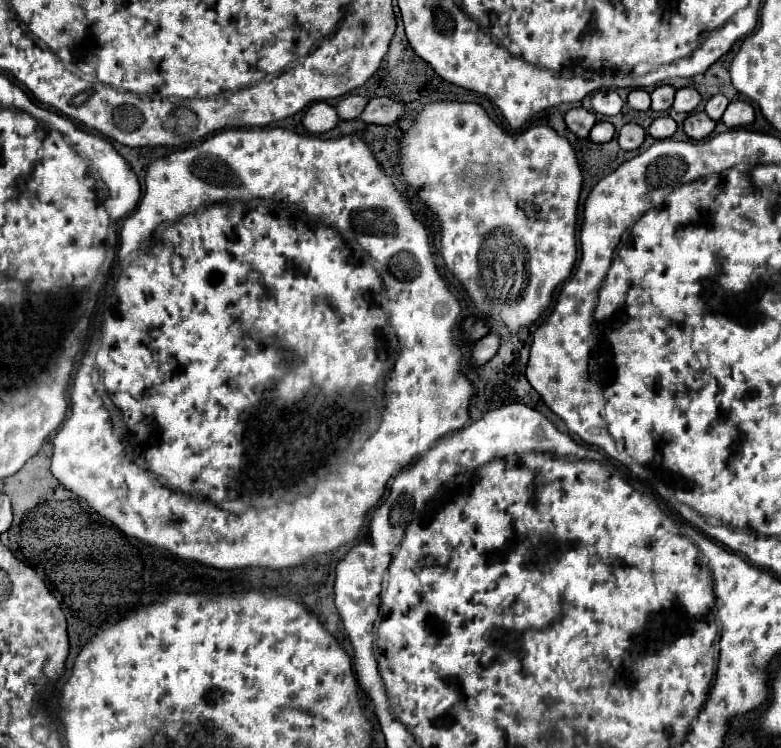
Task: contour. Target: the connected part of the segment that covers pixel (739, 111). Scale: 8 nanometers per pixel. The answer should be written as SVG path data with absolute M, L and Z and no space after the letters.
M731 102L721 118L721 122L727 126L727 128L739 128L739 126L747 126L755 120L755 110L749 102Z

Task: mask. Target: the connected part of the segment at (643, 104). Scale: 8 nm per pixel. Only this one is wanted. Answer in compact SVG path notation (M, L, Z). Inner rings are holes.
M631 90L627 102L633 110L649 110L649 104L651 104L649 94L645 90Z

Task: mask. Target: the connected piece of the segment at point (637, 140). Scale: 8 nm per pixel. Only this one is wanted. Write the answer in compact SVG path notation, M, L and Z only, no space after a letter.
M625 124L617 134L619 146L623 150L637 150L645 140L645 130L637 124Z

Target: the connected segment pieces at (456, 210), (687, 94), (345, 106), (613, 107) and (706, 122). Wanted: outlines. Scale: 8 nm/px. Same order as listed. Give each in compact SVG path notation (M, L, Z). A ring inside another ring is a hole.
M435 102L419 112L415 124L403 136L401 158L405 180L419 190L421 200L441 220L440 252L445 267L441 271L458 300L471 304L472 309L474 306L475 314L482 318L503 320L511 332L535 322L551 304L555 288L569 278L577 260L575 222L583 176L569 140L549 126L505 132L479 104ZM449 272L455 274L452 281ZM509 276L513 276L513 280L525 276L521 296L517 296L513 304L493 300L493 296L501 292L501 280L509 280Z
M679 88L677 94L675 94L675 104L673 104L673 108L675 108L677 112L689 114L689 112L693 112L693 110L697 108L699 102L701 102L701 96L699 96L699 92L697 92L695 88Z
M347 96L337 104L337 114L341 116L341 120L353 120L359 118L361 112L365 110L365 104L369 100L363 96Z
M599 90L599 92L595 92L591 102L593 102L593 110L603 116L615 116L623 106L623 102L615 90Z
M693 112L685 118L685 134L693 140L703 140L715 130L715 120L707 116L707 112Z

